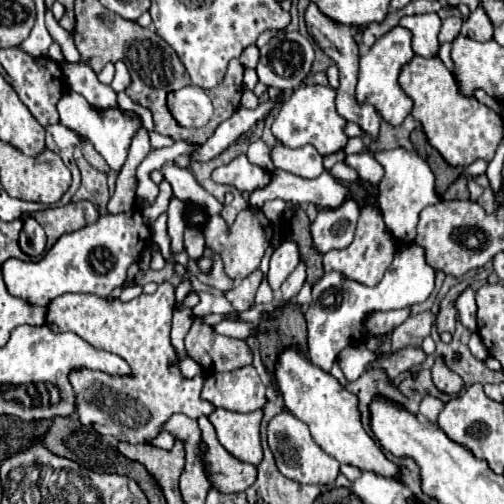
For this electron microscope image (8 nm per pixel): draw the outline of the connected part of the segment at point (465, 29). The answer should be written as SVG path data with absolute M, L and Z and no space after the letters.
M478 6L474 12L470 12L468 20L464 22L460 34L462 36L468 36L476 42L488 42L492 40L492 32L494 32L494 26L490 24L490 18L486 16L484 8Z

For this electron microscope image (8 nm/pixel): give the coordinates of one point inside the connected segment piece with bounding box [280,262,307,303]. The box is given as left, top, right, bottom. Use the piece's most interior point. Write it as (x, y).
(291, 286)

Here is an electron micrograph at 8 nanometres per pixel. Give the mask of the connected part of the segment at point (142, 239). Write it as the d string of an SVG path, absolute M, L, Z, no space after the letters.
M132 208L116 216L100 216L94 224L62 234L56 244L38 260L6 260L2 264L2 274L8 292L32 306L48 306L50 300L68 292L90 292L106 296L124 284L128 266L138 262L148 242L150 228L142 224L140 210Z

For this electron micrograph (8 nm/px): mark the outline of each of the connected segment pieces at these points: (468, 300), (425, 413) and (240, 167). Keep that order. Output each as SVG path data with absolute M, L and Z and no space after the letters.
M466 288L454 302L456 310L458 310L458 318L460 322L470 330L474 332L476 330L476 300L474 300L474 290L472 288Z
M426 394L426 396L422 398L422 402L420 402L418 414L420 414L420 418L428 420L430 424L436 424L438 414L442 412L442 408L444 408L444 402L442 402L440 398L434 398L432 394Z
M238 156L228 166L218 168L218 174L216 182L234 186L240 192L252 192L254 188L264 188L270 182L270 172L250 164L246 156Z

